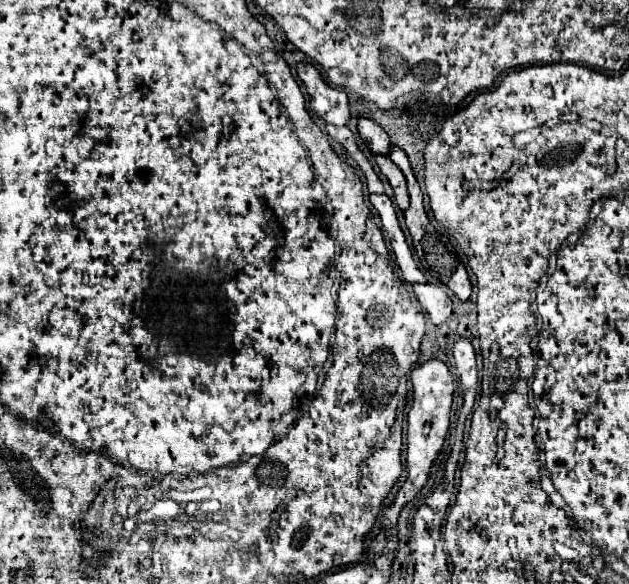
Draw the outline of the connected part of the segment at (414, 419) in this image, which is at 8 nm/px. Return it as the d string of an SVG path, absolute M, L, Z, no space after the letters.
M428 360L410 374L412 388L414 388L414 402L408 412L408 480L400 488L396 502L390 508L384 508L384 518L388 526L398 526L398 516L402 508L424 488L432 462L436 460L442 444L446 440L450 428L450 410L452 410L452 394L454 394L454 378L448 372L446 364L440 360Z

